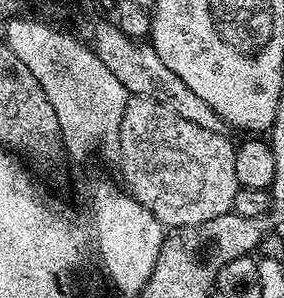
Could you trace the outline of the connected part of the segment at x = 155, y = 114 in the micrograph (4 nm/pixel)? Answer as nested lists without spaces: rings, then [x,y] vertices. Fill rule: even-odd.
[[[138,97],[128,98],[125,105],[125,113],[121,117],[121,129],[119,130],[119,149],[117,152],[119,163],[123,166],[123,179],[127,182],[126,190],[132,199],[136,199],[141,205],[145,205],[145,209],[149,209],[149,213],[153,213],[153,217],[158,223],[162,223],[164,228],[184,227],[185,225],[197,225],[201,221],[210,221],[212,217],[221,217],[228,214],[235,206],[235,194],[239,192],[239,182],[237,181],[237,165],[235,164],[235,148],[234,142],[230,143],[226,139],[223,131],[210,131],[209,129],[201,129],[201,125],[193,125],[193,121],[185,121],[185,117],[177,117],[177,113],[173,113],[171,107],[165,106],[152,99],[140,99]]]

